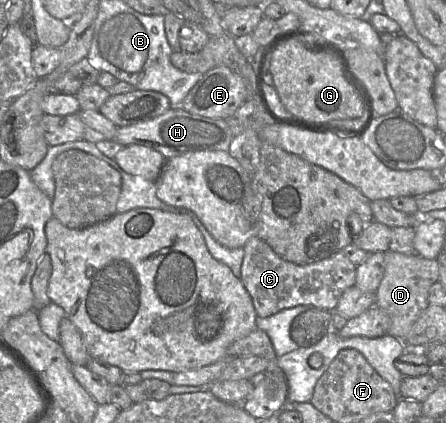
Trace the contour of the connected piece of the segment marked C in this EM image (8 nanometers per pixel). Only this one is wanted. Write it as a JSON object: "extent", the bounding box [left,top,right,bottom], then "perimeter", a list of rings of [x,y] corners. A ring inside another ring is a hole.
{"extent":[240,237,357,318],"perimeter":[[[258,237],[250,238],[243,249],[240,280],[251,296],[258,318],[299,305],[334,311],[343,293],[355,285],[357,266],[341,252],[321,261],[298,265],[281,258]]]}

